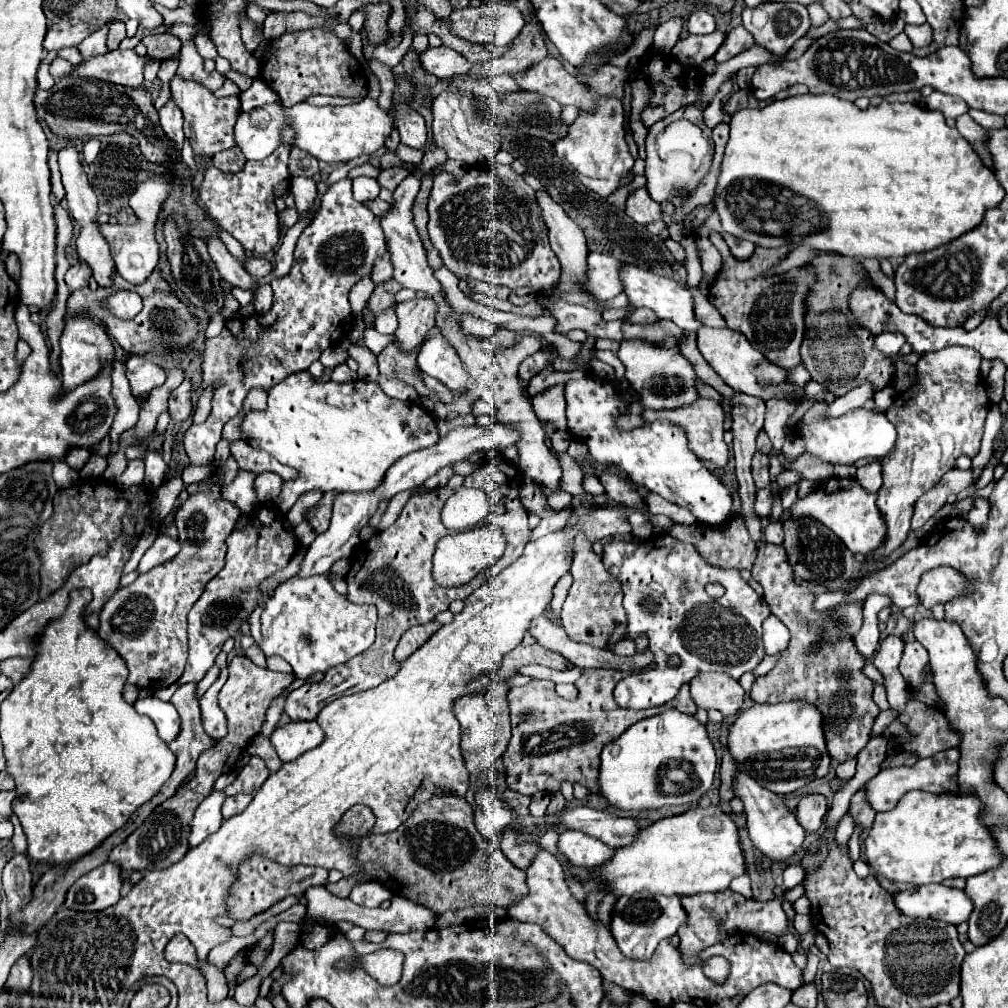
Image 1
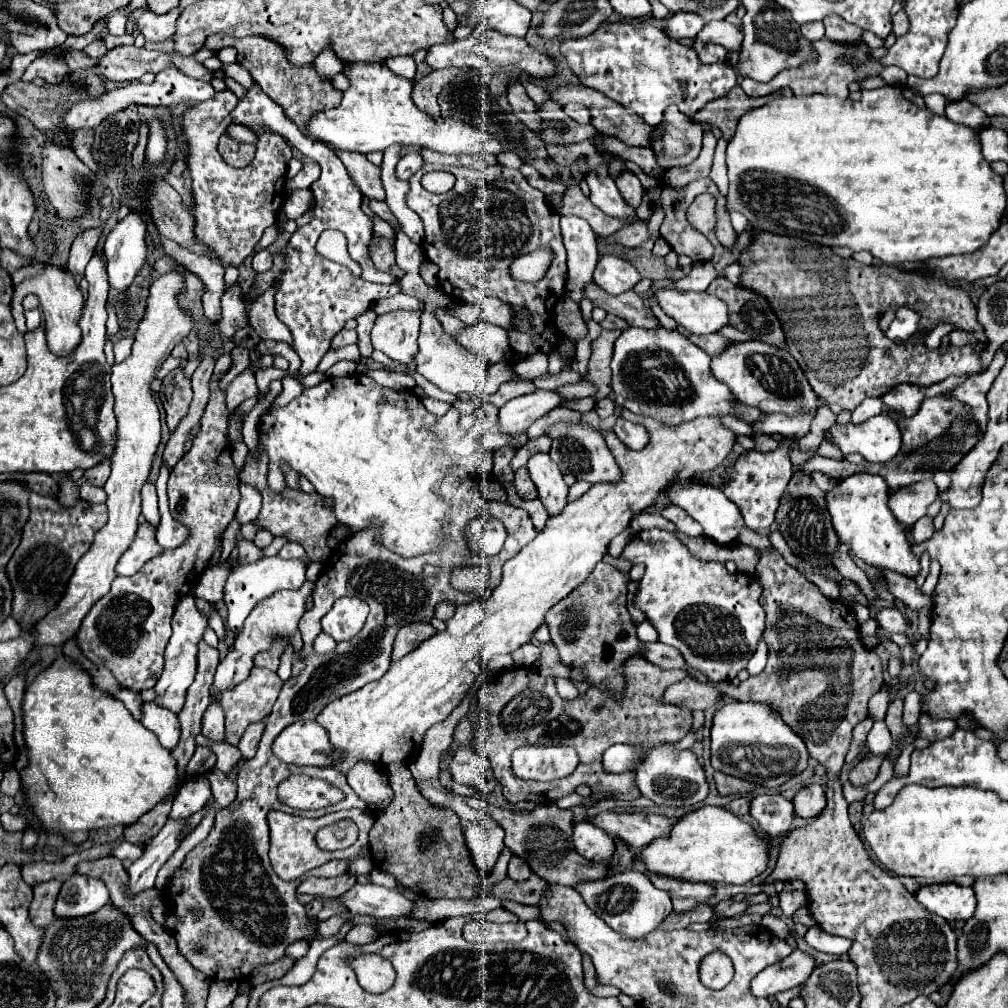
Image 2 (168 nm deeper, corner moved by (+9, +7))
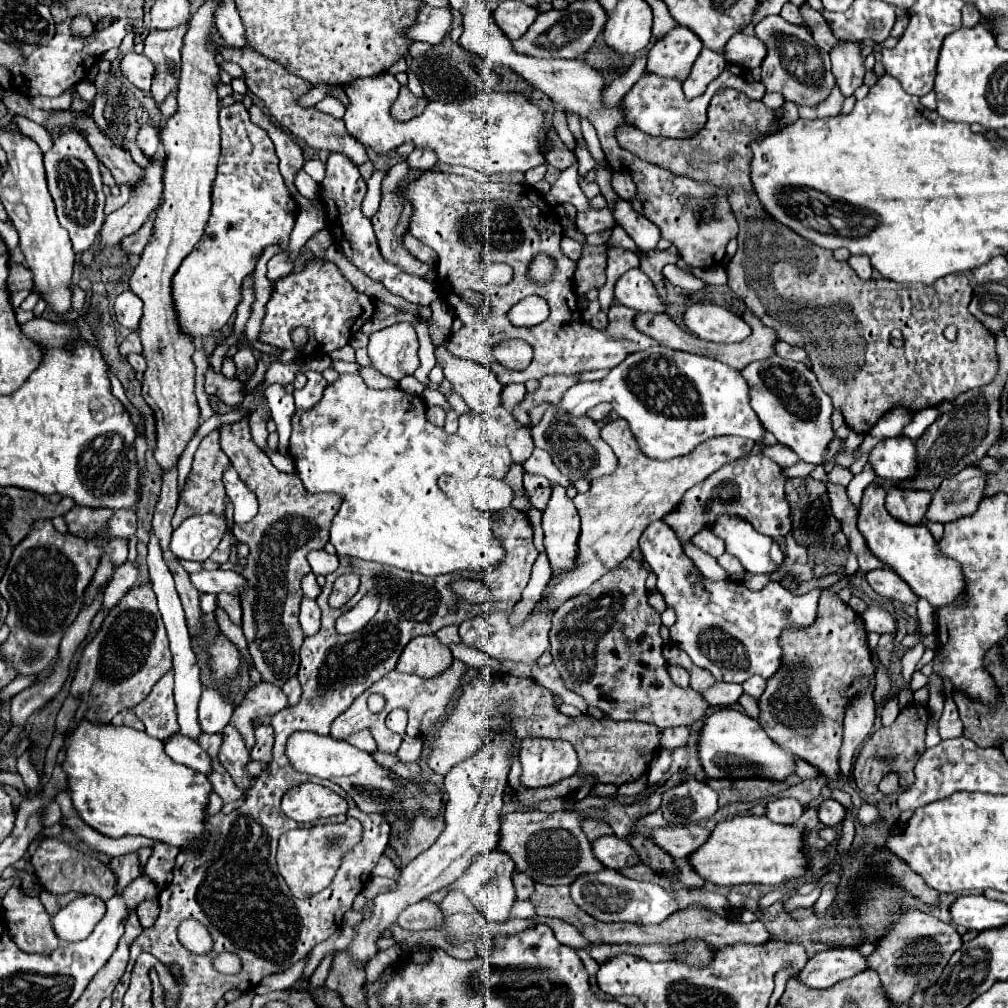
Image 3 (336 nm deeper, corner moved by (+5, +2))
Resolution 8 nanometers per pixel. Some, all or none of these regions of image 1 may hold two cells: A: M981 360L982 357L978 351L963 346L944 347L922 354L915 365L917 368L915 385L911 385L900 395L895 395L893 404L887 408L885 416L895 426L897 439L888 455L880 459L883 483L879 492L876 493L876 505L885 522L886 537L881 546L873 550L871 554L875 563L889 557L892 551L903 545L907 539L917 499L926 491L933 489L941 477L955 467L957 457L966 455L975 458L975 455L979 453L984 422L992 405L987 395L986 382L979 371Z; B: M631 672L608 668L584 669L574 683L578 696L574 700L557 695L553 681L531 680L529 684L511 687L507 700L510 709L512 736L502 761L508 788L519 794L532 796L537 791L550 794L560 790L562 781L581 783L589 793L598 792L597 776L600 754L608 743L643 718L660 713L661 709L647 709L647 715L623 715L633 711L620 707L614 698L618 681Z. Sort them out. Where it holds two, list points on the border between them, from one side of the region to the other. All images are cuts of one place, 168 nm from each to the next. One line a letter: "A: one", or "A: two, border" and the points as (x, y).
A: one
B: one

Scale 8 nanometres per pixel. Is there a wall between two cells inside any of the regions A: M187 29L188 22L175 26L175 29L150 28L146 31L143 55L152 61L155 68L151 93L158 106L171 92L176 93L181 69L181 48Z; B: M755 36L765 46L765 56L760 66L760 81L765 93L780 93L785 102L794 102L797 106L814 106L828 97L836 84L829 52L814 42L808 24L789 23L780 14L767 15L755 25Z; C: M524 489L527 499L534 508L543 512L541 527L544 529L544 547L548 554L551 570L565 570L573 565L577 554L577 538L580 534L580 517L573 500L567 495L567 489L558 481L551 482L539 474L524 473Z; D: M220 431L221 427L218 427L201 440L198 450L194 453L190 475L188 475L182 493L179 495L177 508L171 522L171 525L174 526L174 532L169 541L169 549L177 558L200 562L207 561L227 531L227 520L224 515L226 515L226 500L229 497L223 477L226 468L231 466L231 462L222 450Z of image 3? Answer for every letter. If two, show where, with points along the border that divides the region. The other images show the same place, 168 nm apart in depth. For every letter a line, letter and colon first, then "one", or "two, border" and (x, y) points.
A: one
B: one
C: two, border (551, 482), (550, 495), (543, 512)
D: two, border (223, 517), (212, 513), (195, 514), (188, 516), (174, 527)

